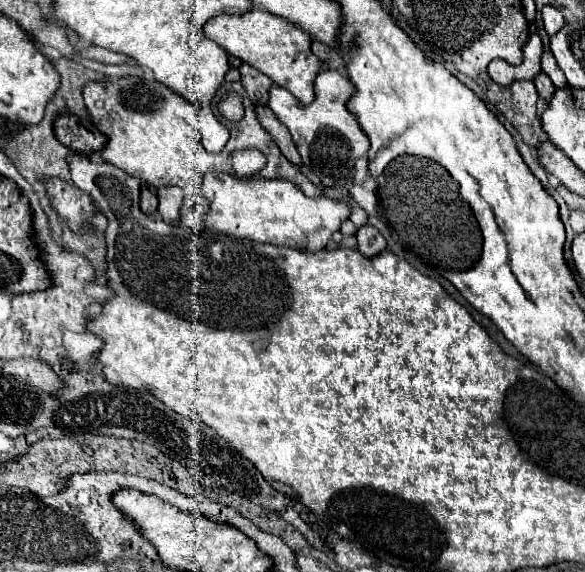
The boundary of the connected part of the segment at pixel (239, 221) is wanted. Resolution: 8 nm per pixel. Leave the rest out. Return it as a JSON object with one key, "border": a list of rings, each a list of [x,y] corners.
{"border":[[[206,172],[202,194],[210,202],[210,212],[202,218],[212,230],[310,252],[322,250],[330,242],[332,234],[340,230],[342,222],[352,214],[350,204],[324,196],[308,198],[296,184],[282,178],[238,178],[224,172]]]}

